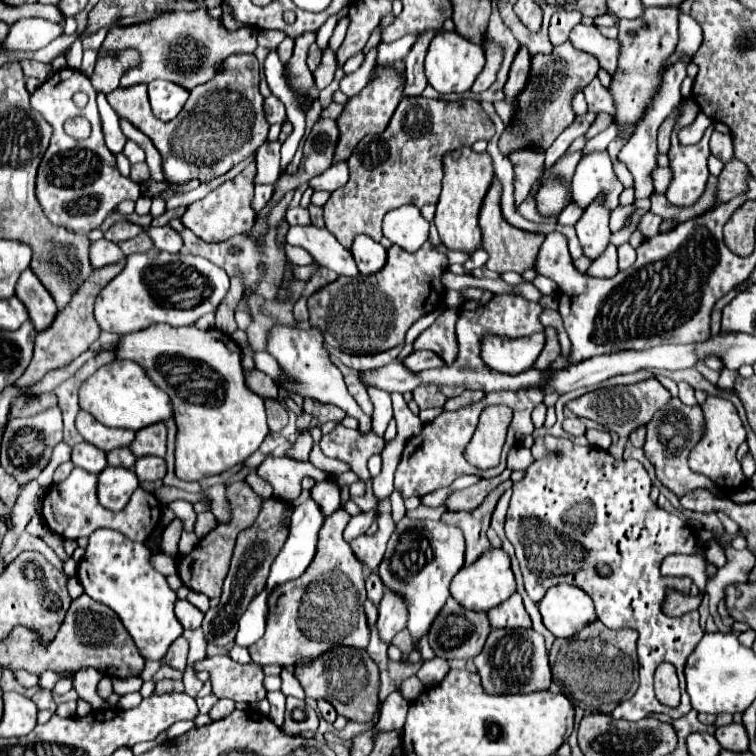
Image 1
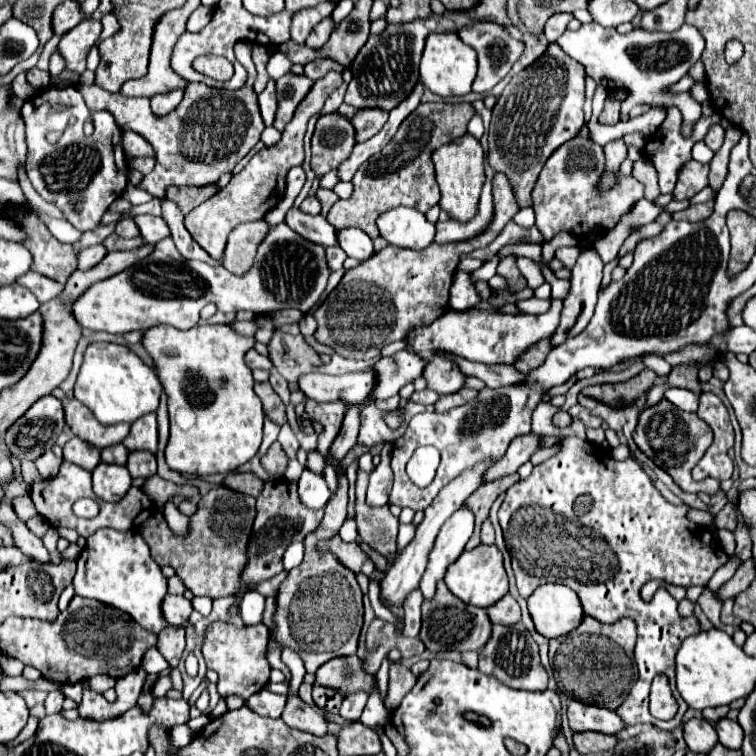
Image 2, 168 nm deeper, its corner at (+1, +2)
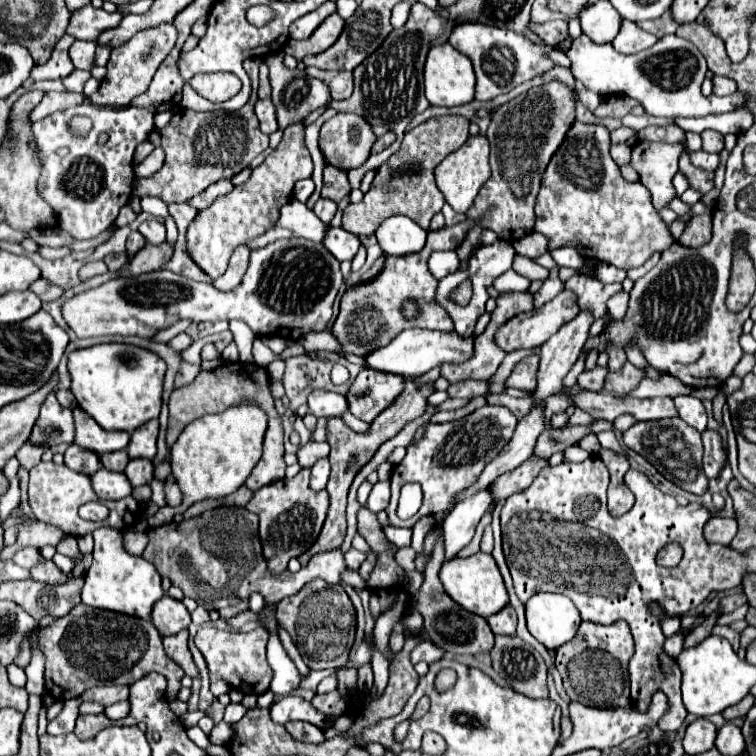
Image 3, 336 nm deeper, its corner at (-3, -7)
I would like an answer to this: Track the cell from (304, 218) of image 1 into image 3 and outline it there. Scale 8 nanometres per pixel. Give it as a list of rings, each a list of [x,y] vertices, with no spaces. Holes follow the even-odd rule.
[[[319,198],[317,204],[315,204],[315,208],[313,208],[313,212],[315,212],[323,222],[327,222],[327,224],[333,220],[335,210],[337,210],[337,204],[331,202],[331,200],[323,200],[323,198]]]

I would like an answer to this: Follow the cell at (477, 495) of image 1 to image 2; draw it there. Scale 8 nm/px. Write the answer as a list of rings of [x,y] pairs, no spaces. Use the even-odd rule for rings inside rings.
[[[527,433],[527,435],[513,439],[507,449],[507,455],[495,467],[491,467],[487,471],[485,481],[493,481],[503,475],[515,473],[523,463],[527,463],[531,459],[531,455],[539,449],[539,445],[541,445],[541,435],[535,435],[535,433]]]

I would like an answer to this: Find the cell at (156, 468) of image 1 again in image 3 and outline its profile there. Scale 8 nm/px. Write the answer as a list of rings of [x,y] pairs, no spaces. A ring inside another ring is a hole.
[[[137,458],[137,460],[129,460],[125,474],[129,478],[129,482],[133,486],[143,486],[149,484],[153,480],[153,462],[147,458]]]

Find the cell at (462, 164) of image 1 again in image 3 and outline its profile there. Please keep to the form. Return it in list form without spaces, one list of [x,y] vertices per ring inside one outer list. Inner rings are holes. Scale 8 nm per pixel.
[[[471,136],[457,152],[451,152],[437,168],[435,168],[435,180],[439,190],[443,192],[447,204],[455,212],[467,212],[473,206],[473,200],[479,192],[479,188],[487,182],[491,174],[489,168],[489,144],[485,136]]]

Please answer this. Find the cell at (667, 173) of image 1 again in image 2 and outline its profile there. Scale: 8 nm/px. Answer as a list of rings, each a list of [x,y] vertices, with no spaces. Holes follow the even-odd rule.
[[[637,159],[633,163],[633,177],[645,185],[645,199],[655,201],[659,197],[659,187],[657,187],[657,171],[651,165],[649,159]]]

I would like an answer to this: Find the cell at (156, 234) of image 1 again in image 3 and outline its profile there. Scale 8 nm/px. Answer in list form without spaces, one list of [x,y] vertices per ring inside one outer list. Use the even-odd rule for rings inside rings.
[[[149,220],[149,222],[143,222],[139,226],[139,232],[145,236],[147,242],[151,244],[163,244],[165,242],[165,226],[159,224],[157,220]]]

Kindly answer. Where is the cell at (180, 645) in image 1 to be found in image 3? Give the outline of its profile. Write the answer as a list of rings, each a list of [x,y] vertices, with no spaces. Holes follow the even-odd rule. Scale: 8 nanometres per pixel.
[[[183,630],[183,632],[175,634],[175,636],[165,636],[165,638],[163,638],[163,646],[165,646],[167,656],[169,656],[175,664],[179,664],[187,676],[193,678],[193,676],[199,674],[199,672],[197,672],[197,666],[193,664],[191,652],[189,652],[189,648],[187,648],[187,630]]]

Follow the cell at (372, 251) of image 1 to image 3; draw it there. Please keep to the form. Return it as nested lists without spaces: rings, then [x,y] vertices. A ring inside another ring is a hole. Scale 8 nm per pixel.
[[[331,228],[331,230],[327,232],[327,240],[323,240],[323,244],[325,244],[325,248],[327,248],[339,262],[343,262],[343,260],[353,260],[355,254],[357,254],[359,248],[361,248],[359,236],[349,234],[349,232],[343,230],[343,228]]]

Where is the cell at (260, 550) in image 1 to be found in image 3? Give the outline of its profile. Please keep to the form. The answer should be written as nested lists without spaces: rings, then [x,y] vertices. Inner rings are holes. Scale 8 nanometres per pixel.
[[[303,468],[291,480],[283,478],[283,480],[277,480],[273,484],[259,488],[253,500],[247,504],[247,510],[259,516],[259,536],[261,536],[261,546],[263,546],[263,556],[267,560],[267,568],[271,568],[273,574],[279,574],[287,570],[287,564],[291,560],[291,546],[293,546],[293,554],[303,554],[317,540],[323,528],[327,510],[329,510],[329,496],[325,490],[311,492],[309,468]]]

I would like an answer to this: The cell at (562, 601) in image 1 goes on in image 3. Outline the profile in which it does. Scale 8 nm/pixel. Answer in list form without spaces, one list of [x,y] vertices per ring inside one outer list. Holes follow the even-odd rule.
[[[535,594],[527,604],[527,628],[549,650],[569,642],[581,624],[579,610],[563,594]]]

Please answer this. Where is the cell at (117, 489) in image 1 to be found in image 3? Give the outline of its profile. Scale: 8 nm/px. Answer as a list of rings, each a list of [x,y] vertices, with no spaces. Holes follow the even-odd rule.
[[[101,468],[99,472],[95,472],[91,476],[93,482],[93,490],[101,500],[121,500],[127,498],[133,490],[131,482],[127,480],[127,476],[123,472],[111,472]]]

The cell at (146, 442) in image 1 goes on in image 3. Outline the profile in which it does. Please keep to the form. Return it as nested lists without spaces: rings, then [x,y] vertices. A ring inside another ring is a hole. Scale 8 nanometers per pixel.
[[[149,420],[141,428],[131,434],[127,454],[129,458],[149,458],[153,460],[157,454],[157,434],[159,434],[159,420]]]

